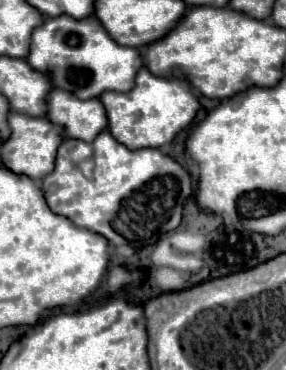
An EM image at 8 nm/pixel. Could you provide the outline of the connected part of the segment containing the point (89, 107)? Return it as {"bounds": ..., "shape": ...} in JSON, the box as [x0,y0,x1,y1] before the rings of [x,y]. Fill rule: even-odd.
{"bounds":[48,90,108,142],"shape":[[[66,90],[50,92],[48,118],[64,128],[64,136],[84,142],[92,142],[92,138],[108,126],[104,104],[98,98],[88,98],[88,102],[84,102]]]}

